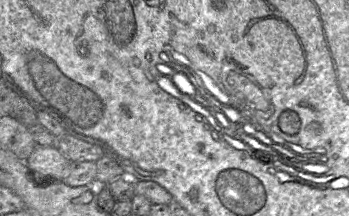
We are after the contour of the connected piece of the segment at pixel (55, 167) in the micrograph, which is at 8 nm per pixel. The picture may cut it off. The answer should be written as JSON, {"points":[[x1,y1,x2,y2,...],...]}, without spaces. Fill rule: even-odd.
{"points":[[36,145,34,151,25,161,34,177,47,175,60,181,70,173,70,161,54,146]]}

